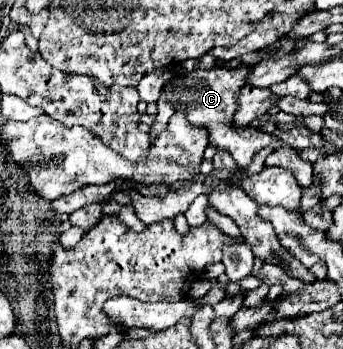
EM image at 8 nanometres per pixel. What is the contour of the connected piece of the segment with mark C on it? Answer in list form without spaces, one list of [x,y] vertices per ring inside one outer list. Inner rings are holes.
[[[244,63],[236,69],[224,69],[224,67],[216,67],[210,71],[194,69],[186,75],[178,75],[170,79],[162,87],[162,93],[168,99],[168,103],[176,111],[184,111],[188,123],[194,129],[204,129],[208,133],[210,145],[214,145],[218,151],[228,151],[240,169],[246,169],[252,163],[252,159],[258,155],[258,151],[262,151],[268,143],[278,141],[276,135],[258,129],[242,129],[242,131],[232,129],[232,111],[236,111],[236,91],[244,87],[244,75],[248,75],[248,65]]]

